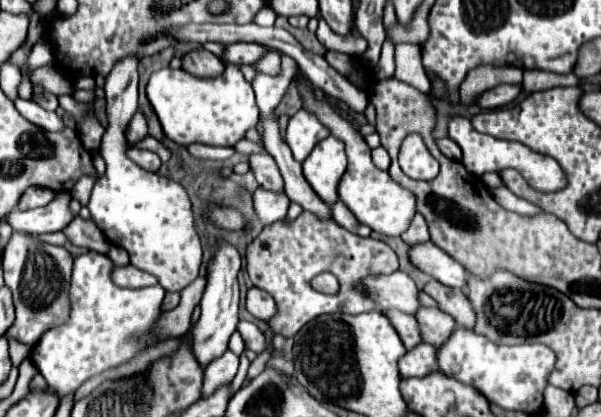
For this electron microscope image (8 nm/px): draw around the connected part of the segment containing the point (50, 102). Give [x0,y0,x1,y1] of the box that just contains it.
[34,90,59,111]

